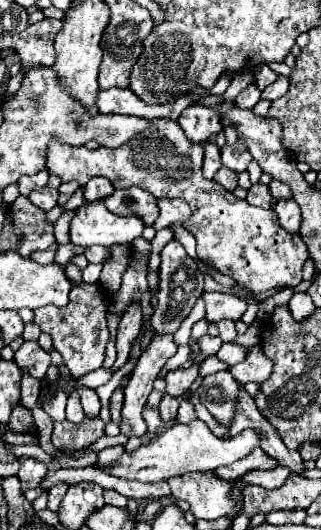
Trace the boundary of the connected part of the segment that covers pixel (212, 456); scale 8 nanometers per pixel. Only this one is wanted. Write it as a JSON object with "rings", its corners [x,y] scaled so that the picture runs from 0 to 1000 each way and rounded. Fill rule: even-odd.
{"rings":[[[604,792],[586,800],[542,800],[517,815],[492,819],[480,830],[449,834],[417,853],[386,853],[349,879],[330,883],[343,898],[430,909],[498,909],[542,898],[567,898],[617,887],[673,887],[685,879],[710,879],[785,853],[791,842],[810,842],[810,823],[791,811],[760,811],[735,826],[679,826],[654,815],[654,808],[629,792]]]}

